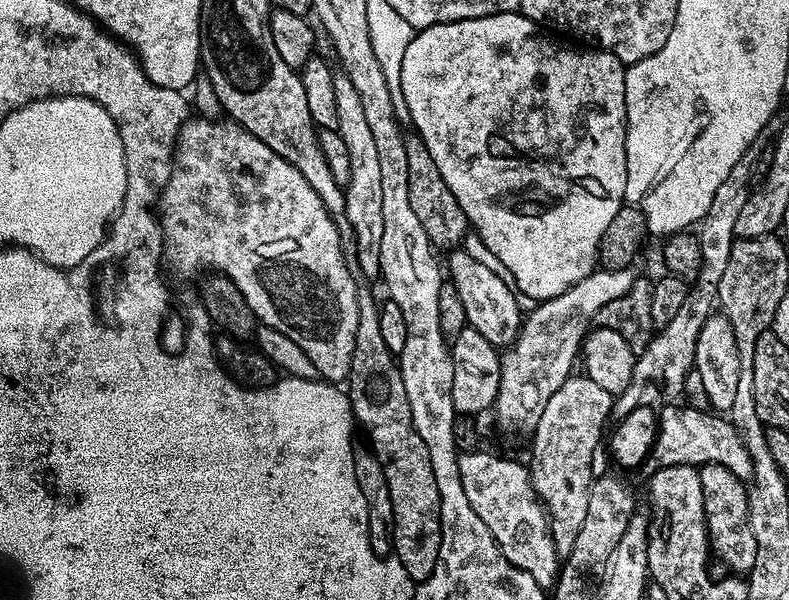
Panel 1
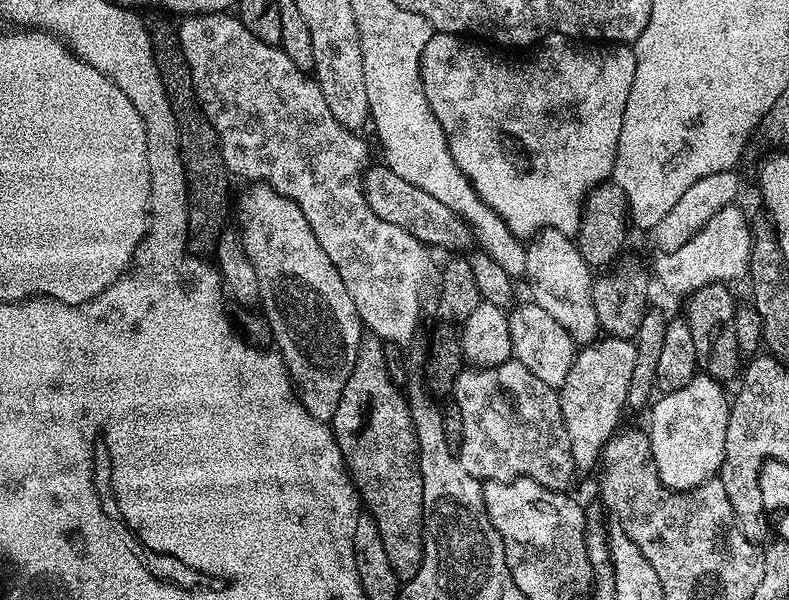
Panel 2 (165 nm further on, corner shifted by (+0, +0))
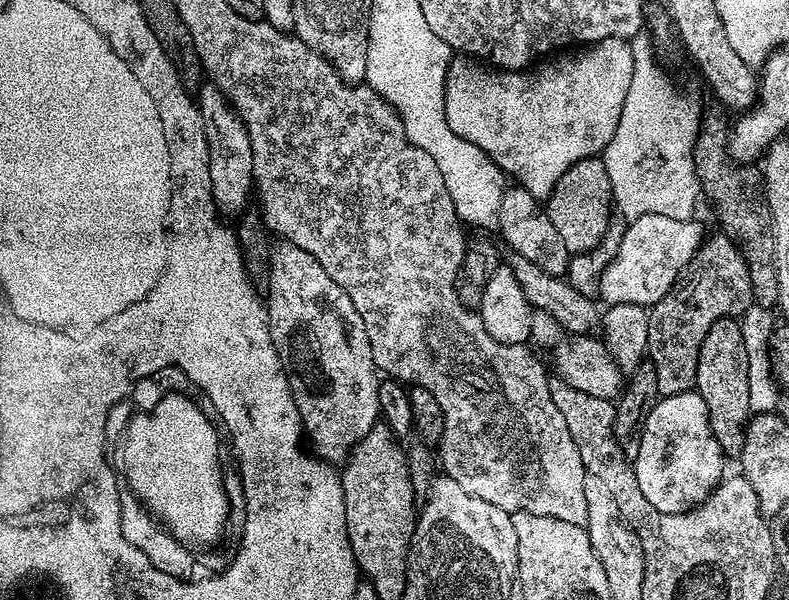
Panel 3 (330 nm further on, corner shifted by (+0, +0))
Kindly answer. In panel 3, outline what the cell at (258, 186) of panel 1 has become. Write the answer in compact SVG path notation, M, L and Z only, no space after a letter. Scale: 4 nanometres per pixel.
M280 242L273 247L272 269L269 272L269 278L266 307L268 309L268 321L270 322L270 338L274 342L274 350L278 350L278 358L282 362L285 372L288 373L288 388L292 391L294 406L298 406L303 435L306 437L311 451L319 459L333 466L339 465L348 459L352 447L362 438L366 438L366 434L370 434L370 430L381 419L378 400L381 377L378 375L378 369L370 350L370 338L366 338L366 326L362 326L362 314L358 314L358 310L354 310L354 302L350 302L350 294L346 294L346 290L342 290L342 286L338 286L338 282L334 282L334 278L330 278L330 274L326 274L326 270L322 270L322 266L314 258L314 254L306 254L306 250L302 250L293 244Z

